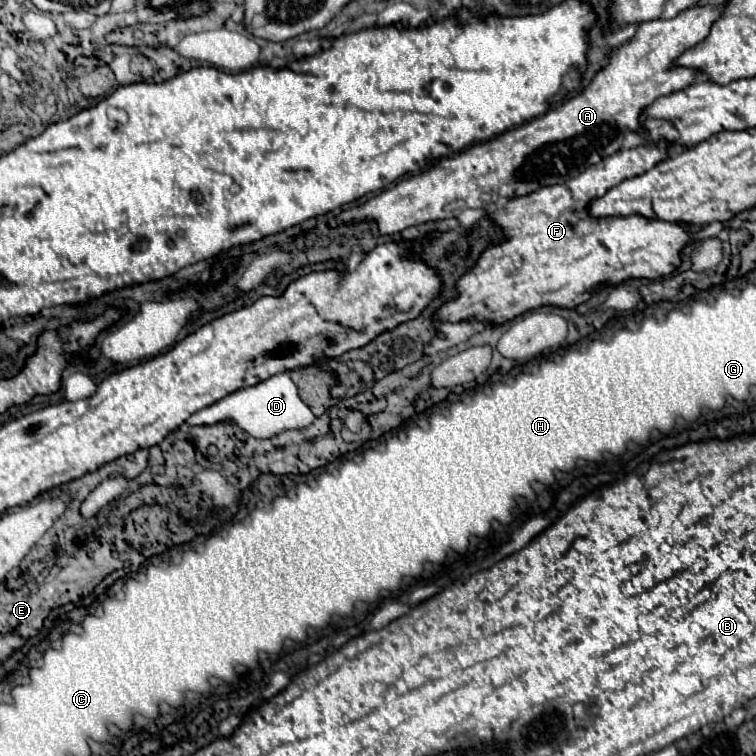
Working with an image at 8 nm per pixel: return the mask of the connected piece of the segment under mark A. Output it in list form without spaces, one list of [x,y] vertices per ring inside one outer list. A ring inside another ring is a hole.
[[[726,4],[690,6],[670,20],[640,24],[636,36],[612,54],[608,68],[598,72],[576,98],[570,98],[562,106],[548,110],[518,128],[506,130],[488,142],[476,144],[456,156],[442,158],[428,172],[398,182],[394,188],[384,190],[360,208],[344,210],[330,224],[336,226],[372,218],[378,222],[380,234],[396,234],[408,226],[452,218],[466,208],[478,208],[482,196],[516,198],[542,186],[568,182],[588,166],[618,152],[626,132],[644,134],[646,130],[640,124],[640,114],[656,98],[684,90],[696,80],[698,70],[674,66],[674,62],[682,52],[710,34],[712,24],[724,12],[724,6]]]

